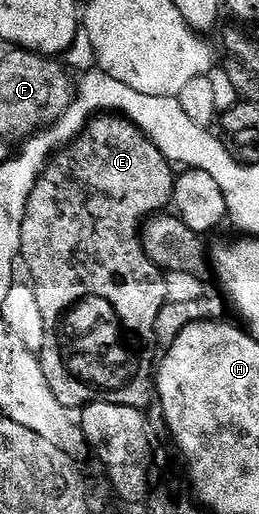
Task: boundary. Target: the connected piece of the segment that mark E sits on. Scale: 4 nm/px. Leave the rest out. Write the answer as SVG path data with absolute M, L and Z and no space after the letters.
M104 113L102 115L95 116L85 125L85 129L79 134L73 142L68 143L66 147L61 151L56 151L51 156L45 170L39 174L39 179L33 185L33 193L29 193L29 201L25 205L25 221L21 225L21 259L22 262L27 262L27 271L31 274L30 282L33 284L34 291L36 293L37 302L39 308L41 308L42 320L45 323L45 345L41 345L41 349L37 352L39 357L39 364L41 369L45 373L45 381L49 381L49 389L53 389L53 397L57 397L57 401L61 401L61 405L70 407L72 409L82 409L88 407L90 403L112 403L113 405L129 405L130 407L138 407L140 409L147 409L147 406L151 403L151 395L153 399L153 392L157 387L157 355L151 352L151 343L155 339L155 322L157 321L157 313L161 313L161 309L167 302L169 302L169 296L167 294L167 281L168 276L164 272L160 271L157 265L153 265L153 261L149 261L149 257L145 253L143 248L143 241L141 238L141 228L144 223L153 215L166 212L168 208L172 206L175 197L175 181L177 178L177 171L173 164L163 156L161 149L157 149L155 145L150 143L143 131L134 127L128 119L124 119L114 113Z

